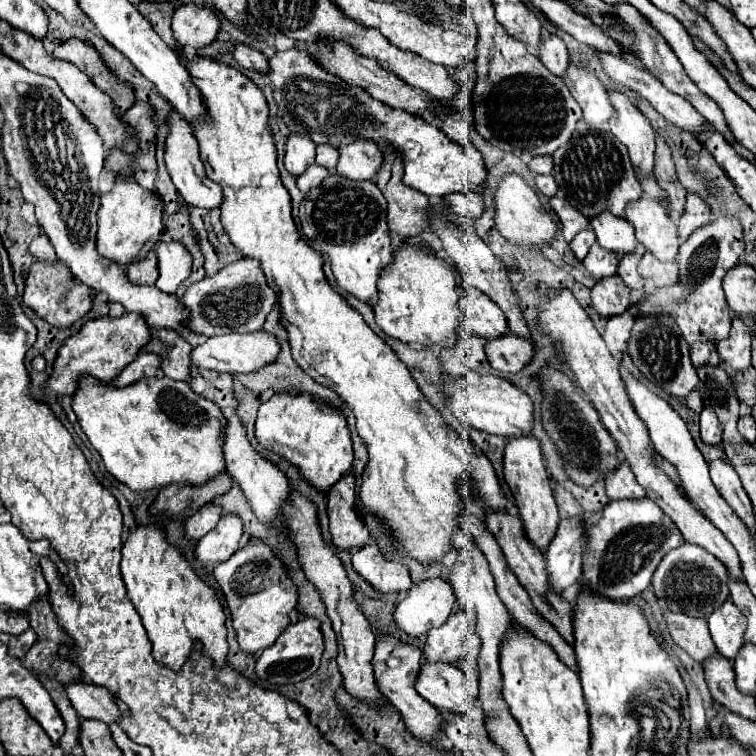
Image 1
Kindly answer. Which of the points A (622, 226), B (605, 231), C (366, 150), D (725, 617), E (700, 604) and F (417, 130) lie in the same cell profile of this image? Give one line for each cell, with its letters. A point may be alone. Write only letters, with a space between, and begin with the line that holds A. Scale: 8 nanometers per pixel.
A B
C
D
E
F

